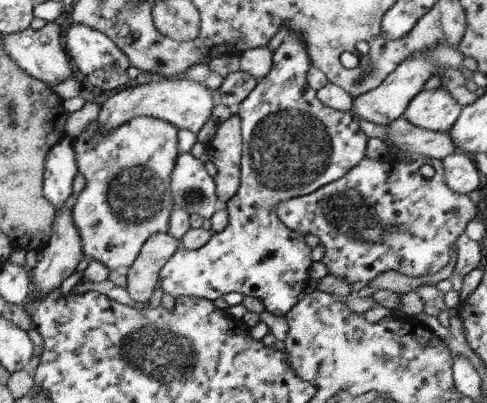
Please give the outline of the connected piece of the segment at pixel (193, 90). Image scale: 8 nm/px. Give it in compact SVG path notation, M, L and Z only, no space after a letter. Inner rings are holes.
M166 78L148 84L128 85L122 91L107 97L98 109L96 124L98 133L105 135L121 124L137 116L159 118L173 124L178 130L188 129L194 135L209 118L211 108L215 104L215 94L211 89L191 81L189 78Z

